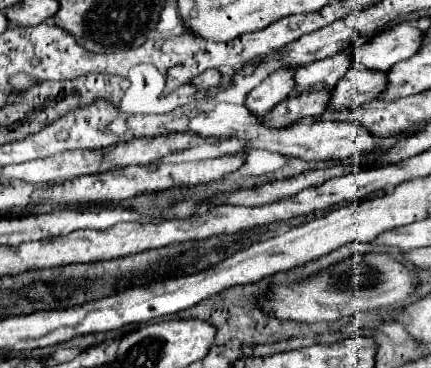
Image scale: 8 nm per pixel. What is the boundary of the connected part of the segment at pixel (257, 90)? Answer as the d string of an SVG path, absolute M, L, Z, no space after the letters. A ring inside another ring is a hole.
M279 68L269 74L261 84L257 84L245 98L245 108L255 112L255 116L265 116L275 104L285 100L293 90L293 72L291 68Z

